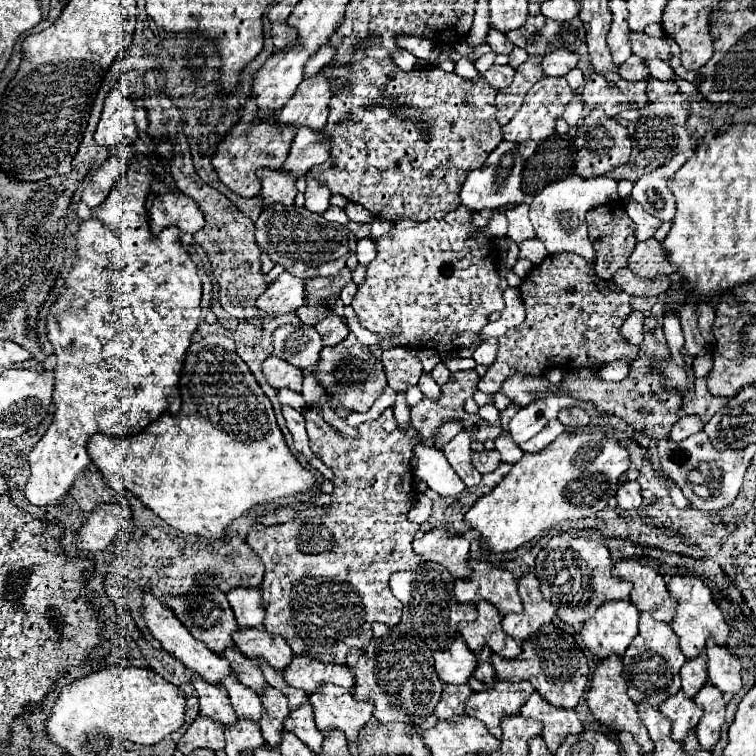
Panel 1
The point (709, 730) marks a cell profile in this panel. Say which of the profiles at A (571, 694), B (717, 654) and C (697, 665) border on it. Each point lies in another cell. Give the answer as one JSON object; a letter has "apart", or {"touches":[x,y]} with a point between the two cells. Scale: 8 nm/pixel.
{"A":"apart","B":{"touches":[718,689]},"C":{"touches":[700,688]}}

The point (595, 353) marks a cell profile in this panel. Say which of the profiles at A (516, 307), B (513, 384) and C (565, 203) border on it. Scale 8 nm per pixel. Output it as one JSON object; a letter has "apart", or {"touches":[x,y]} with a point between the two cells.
{"A":{"touches":[523,319]},"B":{"touches":[519,372]},"C":{"touches":[575,254]}}

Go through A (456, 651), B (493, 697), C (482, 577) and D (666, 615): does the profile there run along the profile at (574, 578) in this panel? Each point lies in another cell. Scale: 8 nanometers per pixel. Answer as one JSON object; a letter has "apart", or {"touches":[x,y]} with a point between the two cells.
{"A":"apart","B":"apart","C":"apart","D":{"touches":[622,579]}}

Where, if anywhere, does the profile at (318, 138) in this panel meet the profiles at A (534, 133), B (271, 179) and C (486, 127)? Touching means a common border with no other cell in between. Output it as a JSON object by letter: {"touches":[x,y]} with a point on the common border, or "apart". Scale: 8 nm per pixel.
{"A":"apart","B":{"touches":[289,172]},"C":{"touches":[329,152]}}

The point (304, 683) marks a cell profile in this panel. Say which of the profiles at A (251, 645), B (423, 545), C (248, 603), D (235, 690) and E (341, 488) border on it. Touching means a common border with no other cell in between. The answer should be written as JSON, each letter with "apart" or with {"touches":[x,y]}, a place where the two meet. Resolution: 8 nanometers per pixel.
{"A":{"touches":[289,663]},"B":"apart","C":"apart","D":"apart","E":{"touches":[319,660]}}

